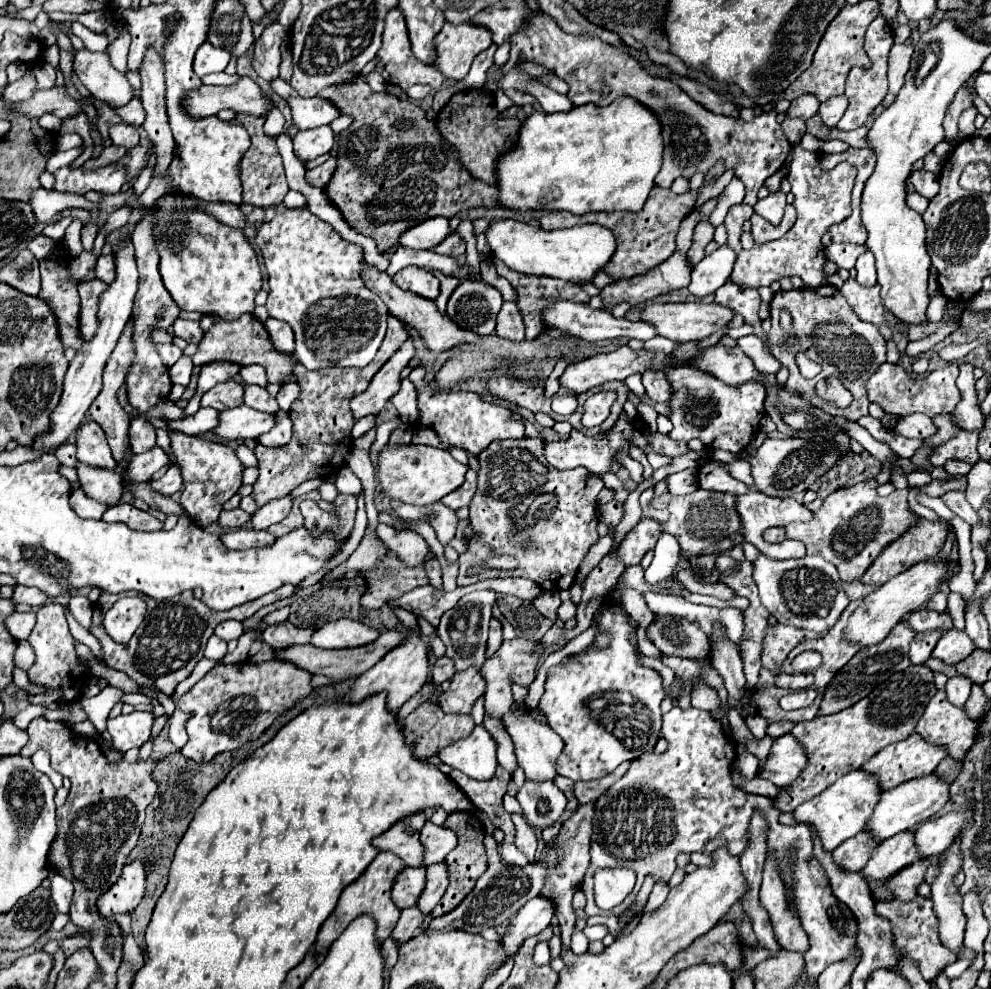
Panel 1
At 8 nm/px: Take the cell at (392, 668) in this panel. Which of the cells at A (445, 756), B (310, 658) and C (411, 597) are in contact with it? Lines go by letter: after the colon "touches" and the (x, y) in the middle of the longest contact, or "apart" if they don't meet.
A: apart
B: touches (382, 657)
C: touches (406, 609)

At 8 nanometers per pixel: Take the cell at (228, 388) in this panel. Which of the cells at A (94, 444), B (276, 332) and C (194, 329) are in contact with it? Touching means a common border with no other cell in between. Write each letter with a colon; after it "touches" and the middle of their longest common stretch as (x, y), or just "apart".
A: apart
B: apart
C: apart

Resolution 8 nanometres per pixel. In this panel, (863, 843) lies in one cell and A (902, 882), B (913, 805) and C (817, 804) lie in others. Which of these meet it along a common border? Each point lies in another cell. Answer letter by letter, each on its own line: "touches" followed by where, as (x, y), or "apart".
A: apart
B: touches (873, 835)
C: touches (847, 839)

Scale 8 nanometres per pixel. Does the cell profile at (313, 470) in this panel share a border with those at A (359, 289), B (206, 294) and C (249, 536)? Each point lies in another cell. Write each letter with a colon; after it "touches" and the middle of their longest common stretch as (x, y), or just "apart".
A: touches (323, 367)
B: apart
C: apart

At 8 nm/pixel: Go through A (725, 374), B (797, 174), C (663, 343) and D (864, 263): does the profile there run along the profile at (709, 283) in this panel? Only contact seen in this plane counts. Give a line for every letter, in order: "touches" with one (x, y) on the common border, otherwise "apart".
A: apart
B: touches (732, 267)
C: apart
D: apart

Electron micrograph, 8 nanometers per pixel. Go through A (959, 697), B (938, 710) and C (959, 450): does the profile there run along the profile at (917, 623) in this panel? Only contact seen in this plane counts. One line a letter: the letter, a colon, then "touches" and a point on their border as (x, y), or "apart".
A: apart
B: apart
C: apart

